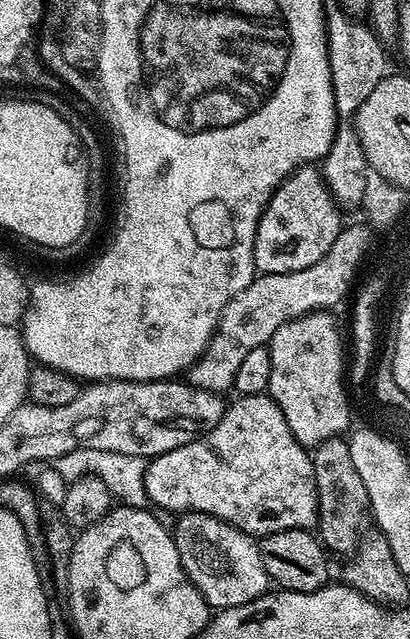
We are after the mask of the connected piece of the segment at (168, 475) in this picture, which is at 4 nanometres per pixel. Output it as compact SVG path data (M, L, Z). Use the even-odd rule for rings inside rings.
M258 393L237 396L235 400L233 405L231 402L225 408L222 419L209 433L147 462L144 471L147 500L156 504L157 510L169 509L172 515L205 513L217 517L254 539L287 529L311 530L317 524L319 505L309 452L296 442L286 419L271 397Z

